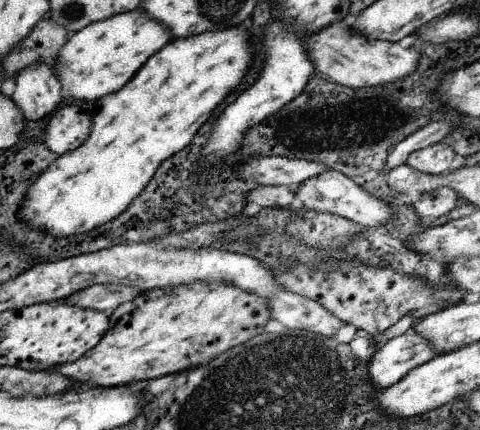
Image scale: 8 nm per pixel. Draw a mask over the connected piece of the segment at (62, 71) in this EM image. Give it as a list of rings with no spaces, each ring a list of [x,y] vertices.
[[[137,6],[133,12],[89,24],[65,42],[59,52],[57,66],[53,68],[57,72],[57,80],[61,82],[63,96],[95,104],[97,98],[119,90],[137,72],[137,68],[143,66],[151,54],[157,54],[161,48],[165,48],[169,40],[173,40],[169,30],[151,18],[141,6]]]

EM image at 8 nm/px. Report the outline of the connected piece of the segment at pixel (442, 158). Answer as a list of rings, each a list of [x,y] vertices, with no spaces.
[[[433,144],[427,146],[423,150],[411,152],[407,156],[407,166],[431,174],[431,176],[439,176],[439,174],[447,174],[451,170],[451,162],[453,162],[453,148],[447,144]]]

